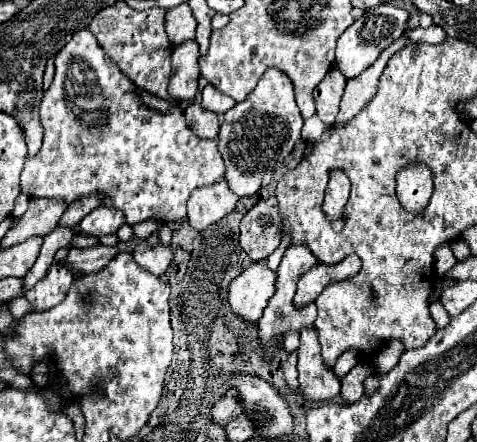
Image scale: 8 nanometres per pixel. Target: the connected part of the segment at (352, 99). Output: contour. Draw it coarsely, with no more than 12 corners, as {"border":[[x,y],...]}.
{"border":[[403,34],[359,76],[347,80],[335,126],[357,116],[377,94],[389,56],[407,44]]}

